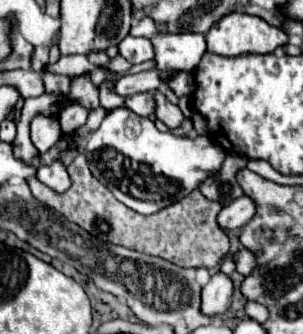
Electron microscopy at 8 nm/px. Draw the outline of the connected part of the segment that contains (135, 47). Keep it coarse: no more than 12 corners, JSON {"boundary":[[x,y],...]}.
{"boundary":[[126,37],[120,55],[132,65],[154,59],[150,39]]}

